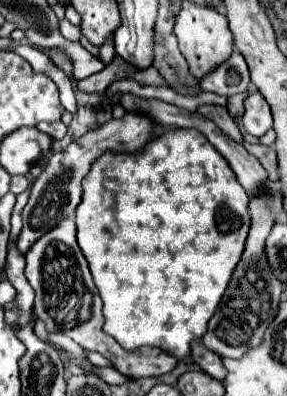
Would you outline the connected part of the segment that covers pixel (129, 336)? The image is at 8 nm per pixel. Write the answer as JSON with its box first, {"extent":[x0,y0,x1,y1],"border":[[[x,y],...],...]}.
{"extent":[76,129,250,359],"border":[[[170,129],[164,135],[152,139],[152,143],[148,143],[146,147],[142,147],[140,151],[134,153],[116,153],[116,151],[108,151],[104,153],[90,169],[90,173],[84,177],[84,195],[82,195],[82,203],[76,207],[76,225],[78,225],[78,245],[90,265],[94,283],[100,291],[100,297],[104,301],[104,333],[114,337],[126,351],[136,351],[140,347],[160,347],[166,351],[172,351],[172,355],[176,355],[178,359],[184,359],[190,355],[190,341],[192,339],[200,339],[206,331],[206,323],[208,319],[214,315],[216,305],[220,303],[232,273],[244,253],[244,243],[250,231],[250,211],[248,211],[248,203],[250,203],[250,195],[244,191],[244,187],[236,181],[234,171],[230,169],[228,161],[208,143],[208,139],[194,131],[194,129]]]}

